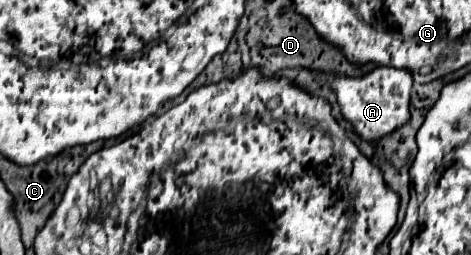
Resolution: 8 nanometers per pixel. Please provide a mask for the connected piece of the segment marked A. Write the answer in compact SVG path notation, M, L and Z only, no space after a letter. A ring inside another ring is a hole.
M378 66L362 78L346 78L346 76L332 78L330 88L338 96L342 114L348 122L352 122L352 126L362 138L374 142L376 138L382 138L384 134L390 134L392 130L396 130L396 126L402 126L404 122L408 122L412 74L406 74L406 72L408 70L392 70L388 66Z

